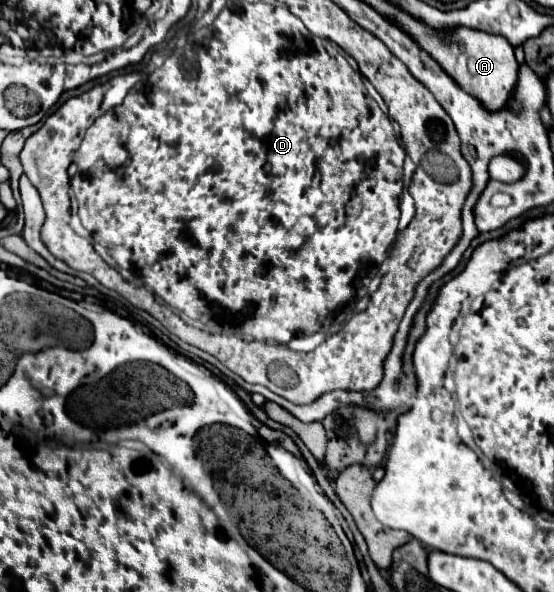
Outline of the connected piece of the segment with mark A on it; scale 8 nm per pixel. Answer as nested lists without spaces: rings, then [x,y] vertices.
[[[459,28],[451,38],[451,42],[441,44],[437,40],[437,46],[433,48],[433,60],[463,88],[467,94],[475,96],[483,108],[489,112],[503,110],[507,104],[511,90],[517,84],[517,72],[519,72],[519,62],[515,60],[511,44],[503,36],[493,36],[487,32],[479,30],[469,30],[469,28]]]

